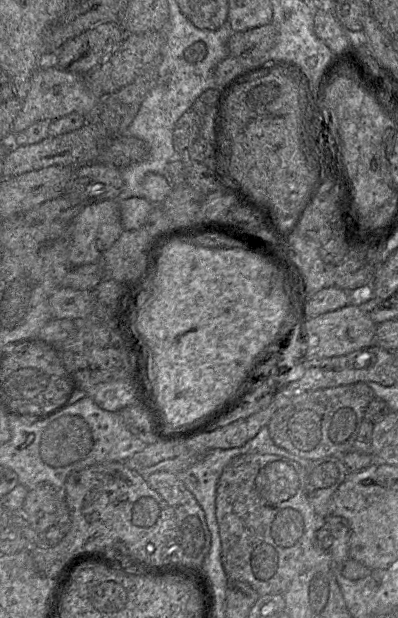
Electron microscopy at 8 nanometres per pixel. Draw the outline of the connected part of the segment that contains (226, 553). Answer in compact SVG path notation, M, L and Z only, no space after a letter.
M246 453L232 458L224 467L218 481L216 518L221 539L221 562L227 577L249 584L260 596L268 594L284 595L298 575L321 563L331 563L329 553L318 545L317 531L323 526L325 517L320 517L308 501L306 494L306 469L299 463L286 457L274 454Z

